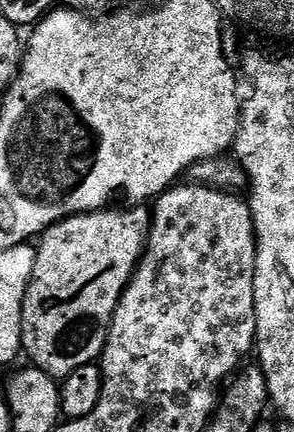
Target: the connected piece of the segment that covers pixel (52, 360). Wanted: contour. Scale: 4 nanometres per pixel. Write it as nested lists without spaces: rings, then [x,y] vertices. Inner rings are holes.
[[[140,204],[131,208],[109,208],[94,214],[75,214],[56,222],[44,231],[36,246],[36,263],[22,304],[22,332],[20,345],[28,353],[27,361],[37,370],[62,380],[74,368],[93,365],[104,353],[108,329],[118,300],[148,245],[148,231],[152,228],[151,213]]]

